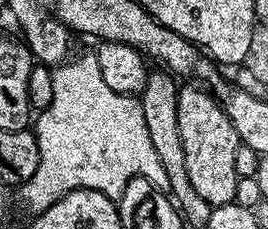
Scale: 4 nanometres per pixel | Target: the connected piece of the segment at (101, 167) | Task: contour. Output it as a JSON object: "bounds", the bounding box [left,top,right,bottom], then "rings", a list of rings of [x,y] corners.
{"bounds":[20,52,166,212],"rings":[[[90,52],[90,54],[80,56],[74,61],[71,59],[69,62],[61,63],[51,71],[51,74],[53,76],[52,104],[48,104],[48,108],[37,115],[36,121],[32,126],[32,131],[39,144],[39,164],[42,165],[42,170],[36,168],[38,178],[28,179],[20,186],[23,200],[34,209],[34,212],[47,210],[52,204],[56,204],[56,200],[60,200],[64,195],[73,190],[99,190],[107,194],[108,197],[117,200],[121,198],[123,192],[125,192],[127,184],[137,177],[147,178],[156,188],[166,186],[165,170],[161,166],[161,162],[156,154],[156,149],[152,146],[152,140],[149,139],[148,127],[144,120],[144,112],[142,111],[139,99],[129,94],[112,92],[112,88],[108,88],[108,84],[105,83],[101,75],[99,60],[95,53]]]}

